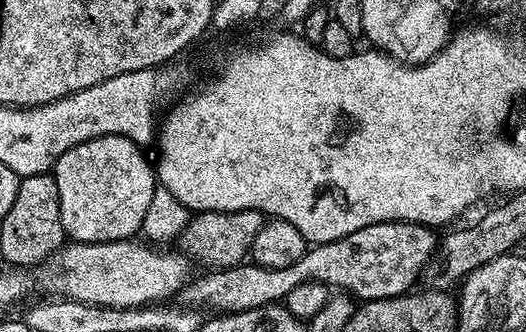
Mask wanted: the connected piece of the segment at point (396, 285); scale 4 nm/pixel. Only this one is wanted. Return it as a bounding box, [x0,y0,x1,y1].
[177,221,437,314]

